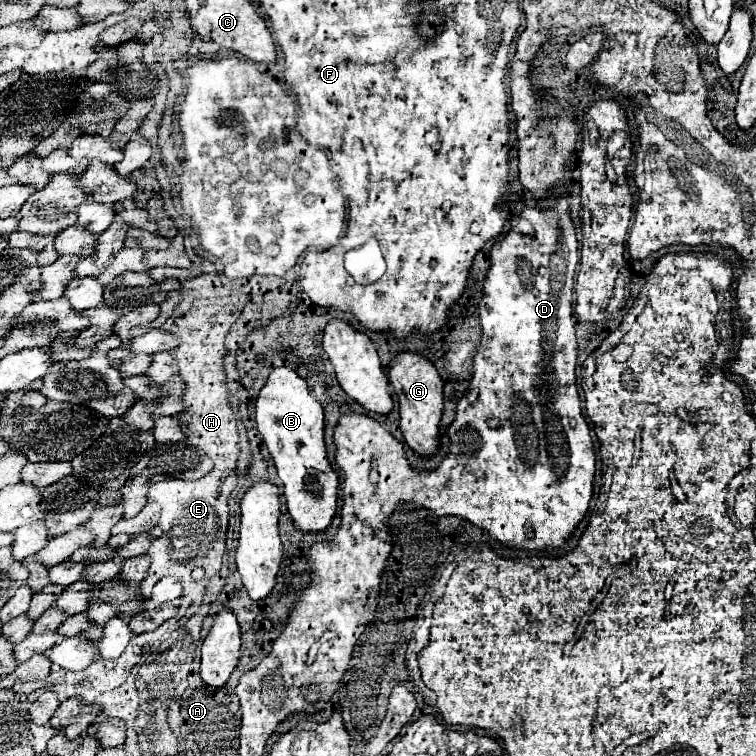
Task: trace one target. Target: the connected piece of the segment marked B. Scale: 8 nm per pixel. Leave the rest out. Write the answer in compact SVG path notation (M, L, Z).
M282 366L270 374L266 386L258 394L256 422L284 484L284 496L294 526L300 532L324 532L336 514L338 474L330 466L326 454L322 404L310 396L306 380Z

